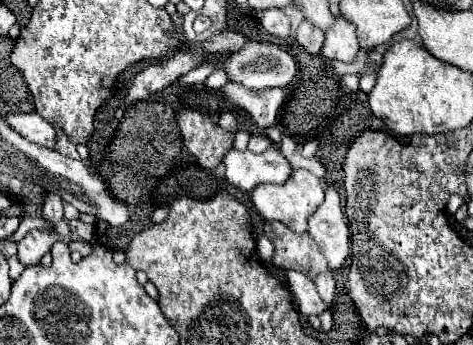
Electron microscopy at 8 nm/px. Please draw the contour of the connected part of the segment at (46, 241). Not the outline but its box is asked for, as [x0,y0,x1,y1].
[17,229,57,265]

